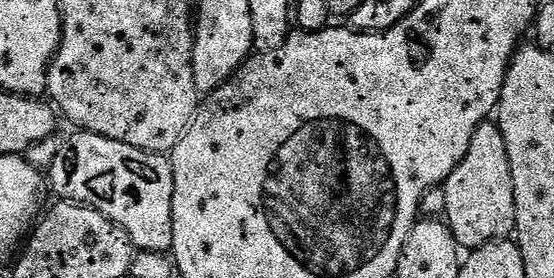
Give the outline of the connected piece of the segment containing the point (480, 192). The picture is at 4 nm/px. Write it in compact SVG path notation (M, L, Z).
M488 119L484 121L481 127L477 127L477 131L473 131L473 140L469 142L469 151L465 155L465 159L461 159L461 163L457 163L457 167L449 175L449 179L443 182L441 188L445 191L445 220L448 227L453 231L455 242L464 250L470 251L480 249L482 245L488 245L494 241L502 241L510 238L515 232L515 196L513 195L513 171L509 167L509 155L505 147L505 139L501 135L498 124L494 120Z

